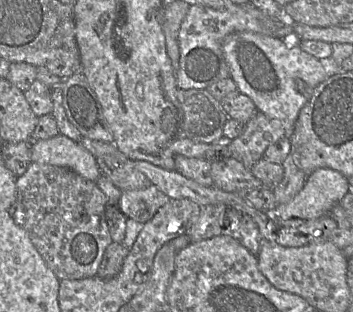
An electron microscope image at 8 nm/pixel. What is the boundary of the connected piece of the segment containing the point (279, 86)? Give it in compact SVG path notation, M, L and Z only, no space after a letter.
M249 31L235 32L223 40L222 49L238 90L248 96L260 112L289 126L294 125L314 89L330 77L325 61L305 52L289 37L280 39Z

